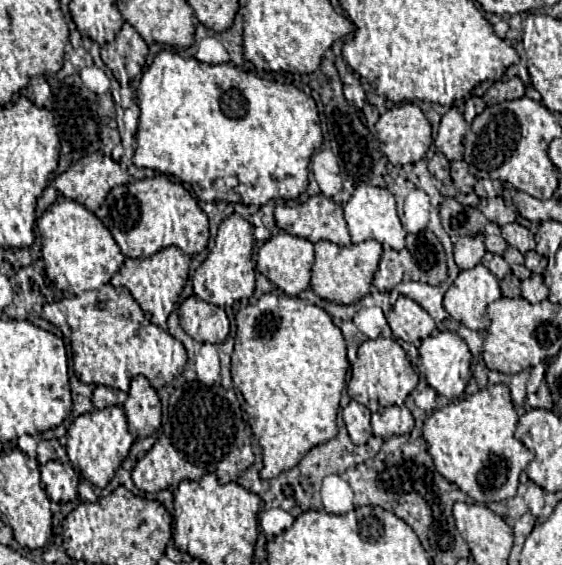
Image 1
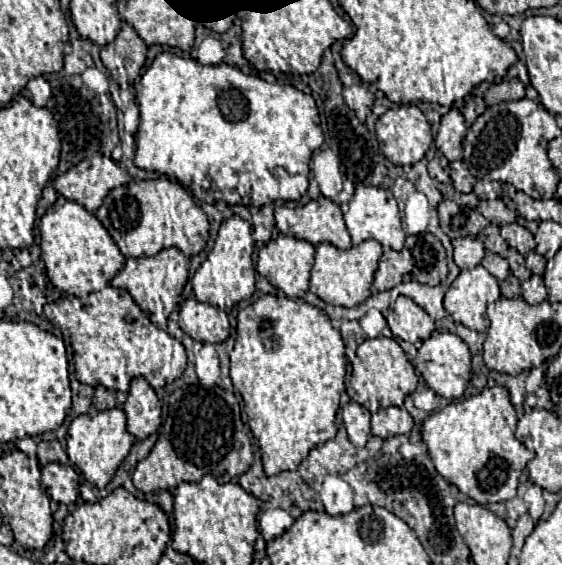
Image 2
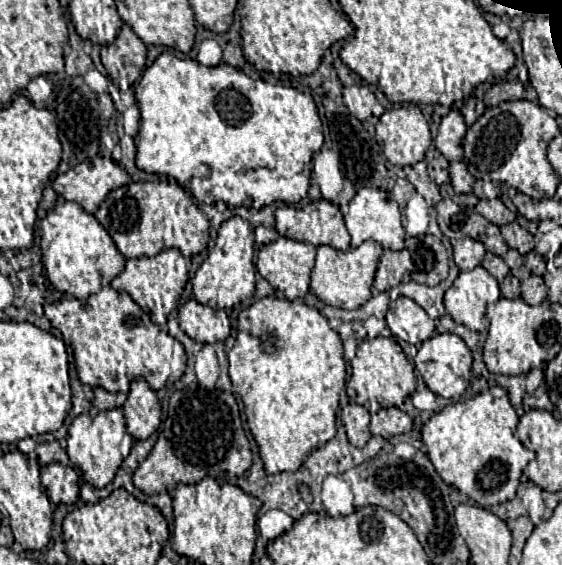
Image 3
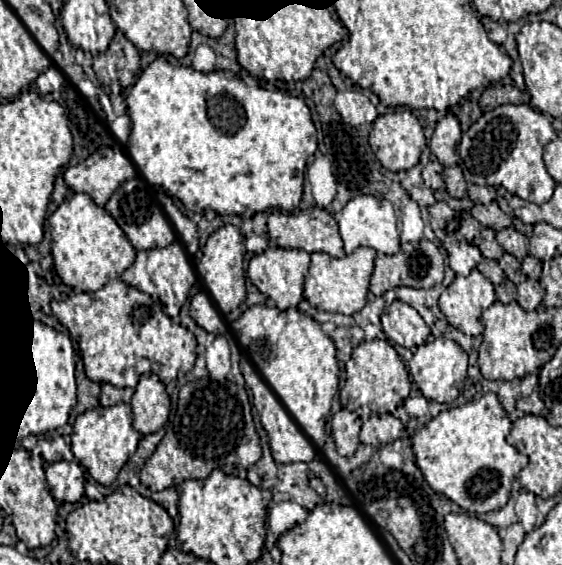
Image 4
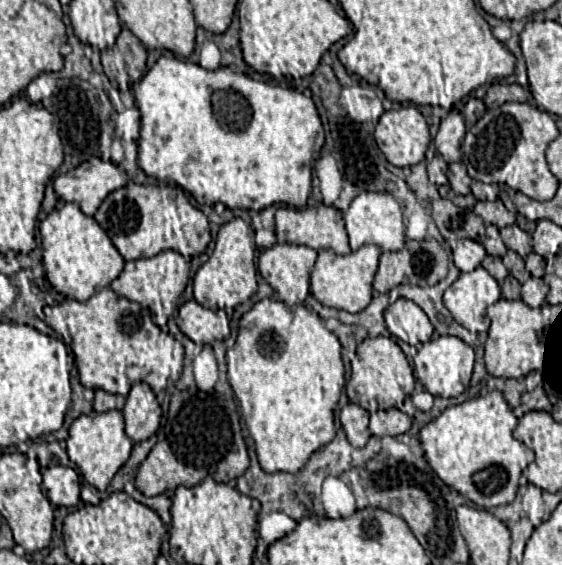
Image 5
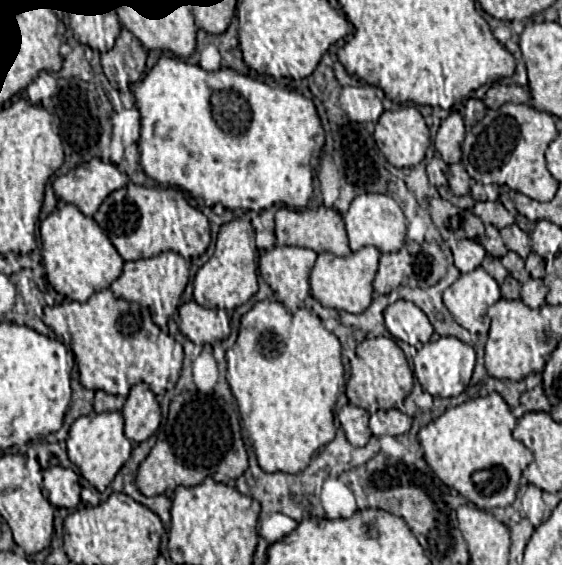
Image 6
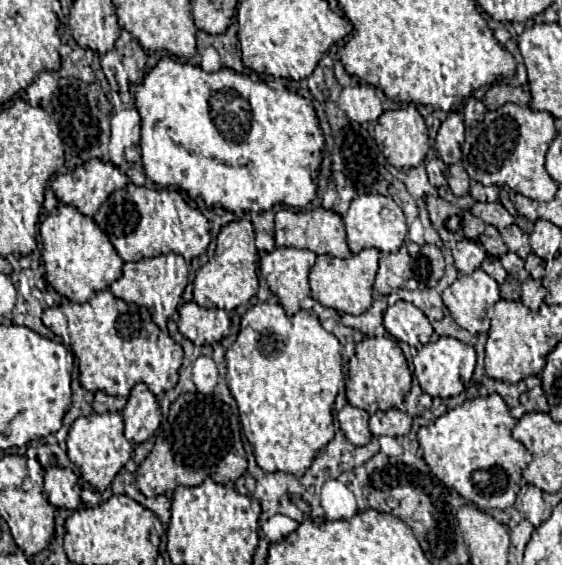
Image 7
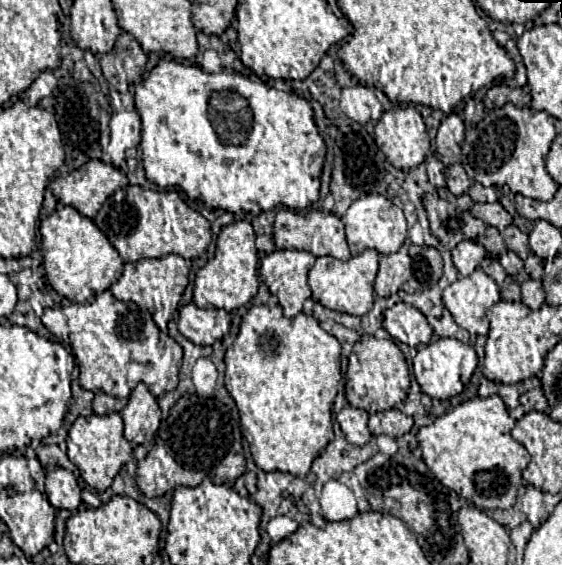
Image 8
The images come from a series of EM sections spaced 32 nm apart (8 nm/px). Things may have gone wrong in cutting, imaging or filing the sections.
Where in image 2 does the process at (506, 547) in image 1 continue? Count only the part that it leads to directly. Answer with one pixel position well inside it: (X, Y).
(489, 539)

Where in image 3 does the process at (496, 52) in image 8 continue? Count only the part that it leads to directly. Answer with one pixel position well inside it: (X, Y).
(419, 36)

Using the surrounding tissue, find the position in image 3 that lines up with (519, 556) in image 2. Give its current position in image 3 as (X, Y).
(519, 556)

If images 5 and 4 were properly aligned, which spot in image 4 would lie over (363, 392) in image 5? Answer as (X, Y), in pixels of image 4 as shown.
(356, 397)

